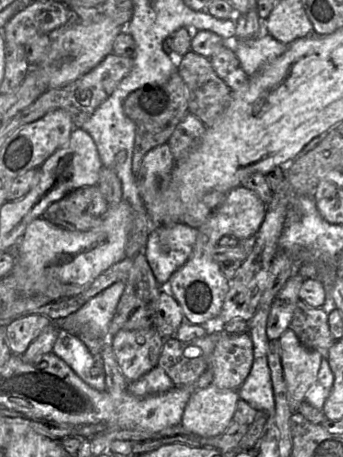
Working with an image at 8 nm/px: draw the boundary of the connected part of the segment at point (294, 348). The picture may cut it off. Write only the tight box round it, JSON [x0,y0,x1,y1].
[279,328,324,413]

